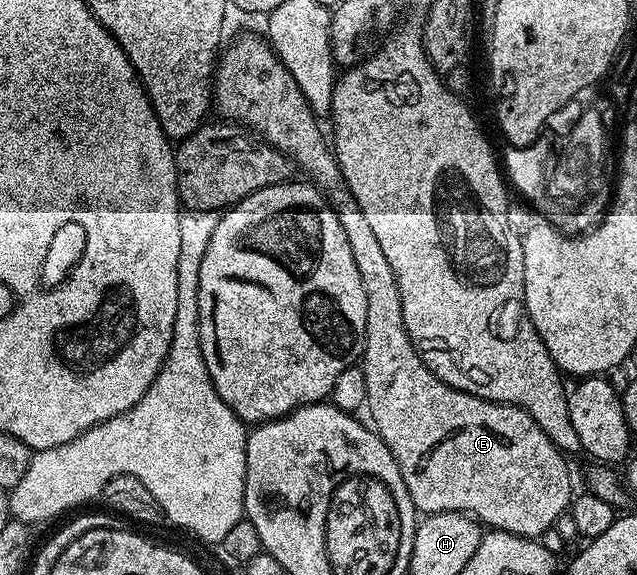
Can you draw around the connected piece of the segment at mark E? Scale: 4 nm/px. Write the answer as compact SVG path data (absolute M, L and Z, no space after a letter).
M246 34L228 46L216 63L216 73L212 79L212 102L216 110L227 114L230 117L227 119L249 128L277 150L284 151L295 167L303 170L306 173L303 175L326 195L326 201L338 213L340 224L344 224L344 234L348 236L348 244L352 244L360 280L364 280L364 296L368 296L366 343L360 359L368 383L365 409L370 410L369 421L373 429L377 430L384 444L388 444L400 468L400 476L404 476L404 484L408 484L408 496L412 496L415 511L423 515L440 512L468 514L491 530L503 530L521 538L541 539L542 534L553 527L557 517L568 510L572 501L567 455L538 427L532 415L519 406L505 406L503 402L489 402L468 392L460 392L441 382L426 367L404 326L396 272L392 272L364 212L360 212L360 204L356 204L352 192L346 187L333 149L327 139L326 142L322 139L322 130L318 127L319 115L309 106L296 80L265 37Z

